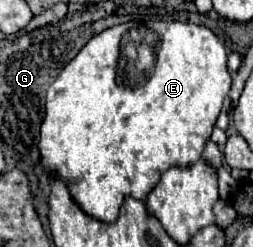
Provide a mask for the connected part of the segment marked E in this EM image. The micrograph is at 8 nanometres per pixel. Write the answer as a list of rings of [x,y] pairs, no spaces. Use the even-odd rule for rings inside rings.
[[[177,20],[147,22],[147,24],[125,22],[125,24],[111,26],[111,28],[103,30],[101,34],[95,34],[81,48],[81,52],[61,70],[61,74],[55,78],[55,82],[47,90],[47,104],[45,104],[47,114],[45,114],[45,120],[41,124],[41,140],[39,140],[39,150],[41,150],[45,170],[51,176],[57,176],[67,184],[71,196],[75,198],[75,202],[81,206],[83,212],[87,212],[89,216],[93,216],[101,222],[113,222],[113,220],[117,220],[117,212],[119,212],[119,206],[121,206],[125,196],[145,200],[147,194],[157,186],[159,178],[163,176],[163,172],[167,168],[189,166],[201,156],[205,142],[209,140],[211,130],[215,126],[215,120],[221,112],[223,100],[229,94],[229,88],[231,88],[231,74],[227,70],[227,52],[225,52],[225,46],[219,42],[219,38],[209,28],[189,24],[189,22],[177,22]]]

